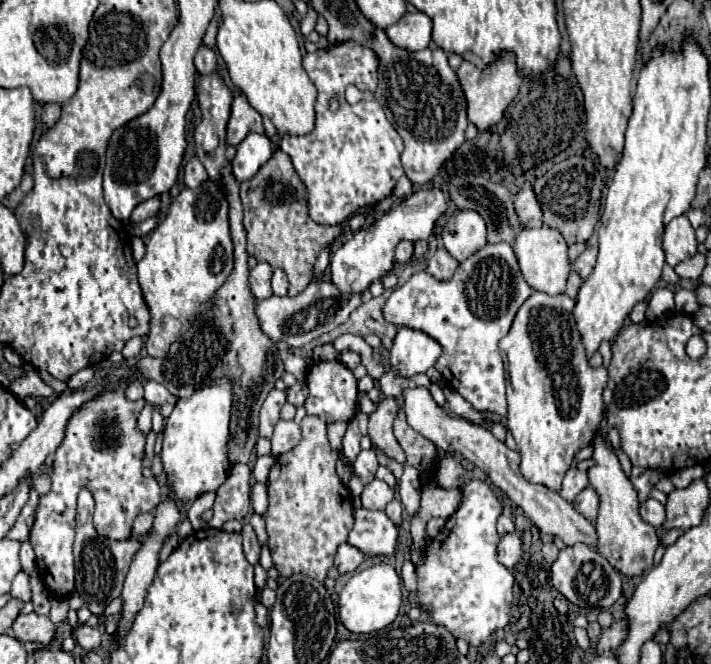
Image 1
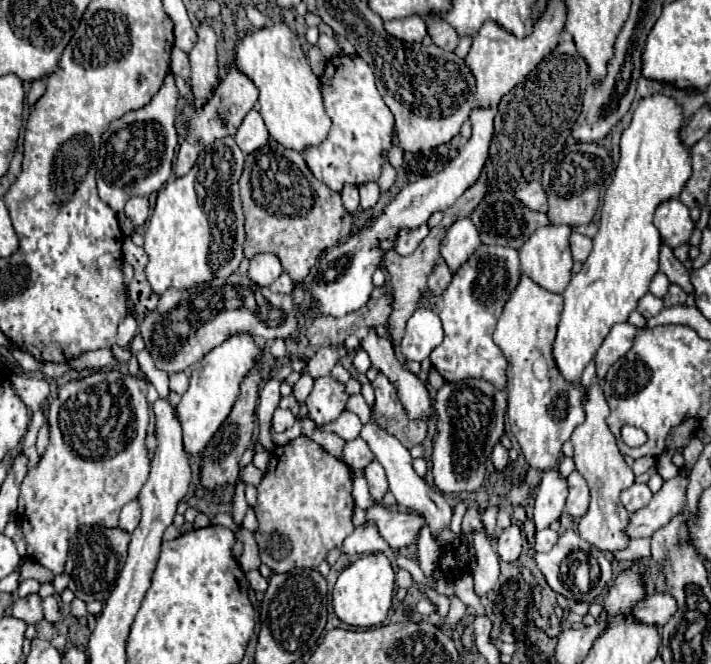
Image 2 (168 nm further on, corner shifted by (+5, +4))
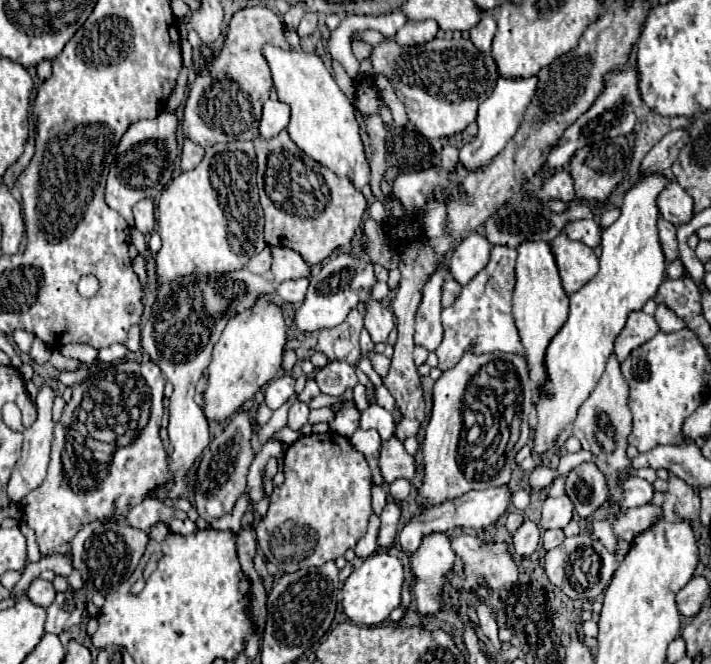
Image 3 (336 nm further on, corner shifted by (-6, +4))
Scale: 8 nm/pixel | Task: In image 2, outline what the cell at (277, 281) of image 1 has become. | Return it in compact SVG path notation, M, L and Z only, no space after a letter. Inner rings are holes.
M282 274L272 286L270 286L270 290L272 292L280 292L280 294L290 294L292 290L294 290L294 280L288 276L288 274Z

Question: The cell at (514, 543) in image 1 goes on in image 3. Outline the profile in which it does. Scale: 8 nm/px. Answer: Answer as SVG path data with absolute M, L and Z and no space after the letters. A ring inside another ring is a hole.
M525 520L521 524L521 528L513 534L513 548L515 548L515 554L517 556L531 556L539 546L539 528L535 522L531 520Z

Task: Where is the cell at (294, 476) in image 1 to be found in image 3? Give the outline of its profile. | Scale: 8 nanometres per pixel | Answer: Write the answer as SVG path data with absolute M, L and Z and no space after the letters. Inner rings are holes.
M337 432L301 436L283 460L285 482L273 488L267 516L257 524L257 542L279 572L321 566L355 548L371 516L371 470L367 460Z

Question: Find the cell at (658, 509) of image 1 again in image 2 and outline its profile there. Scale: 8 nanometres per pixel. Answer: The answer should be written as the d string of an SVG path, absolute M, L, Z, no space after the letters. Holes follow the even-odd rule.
M632 484L620 494L620 500L628 512L636 512L644 508L650 502L650 498L652 498L652 492L646 484Z

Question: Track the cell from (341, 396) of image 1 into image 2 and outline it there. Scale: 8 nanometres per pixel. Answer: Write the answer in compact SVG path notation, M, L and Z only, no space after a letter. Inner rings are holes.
M332 376L316 378L314 390L306 400L308 416L316 424L330 424L346 408L346 402L348 394L344 390L344 384L338 384Z

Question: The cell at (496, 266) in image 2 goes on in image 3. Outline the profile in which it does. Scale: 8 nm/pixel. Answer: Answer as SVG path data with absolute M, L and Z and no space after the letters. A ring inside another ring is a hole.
M493 246L489 264L469 282L463 286L459 298L449 306L443 308L443 342L435 350L439 356L439 368L451 370L461 356L471 348L475 354L491 354L491 352L511 352L521 354L523 346L511 318L511 296L515 288L515 262L517 250L509 246Z

